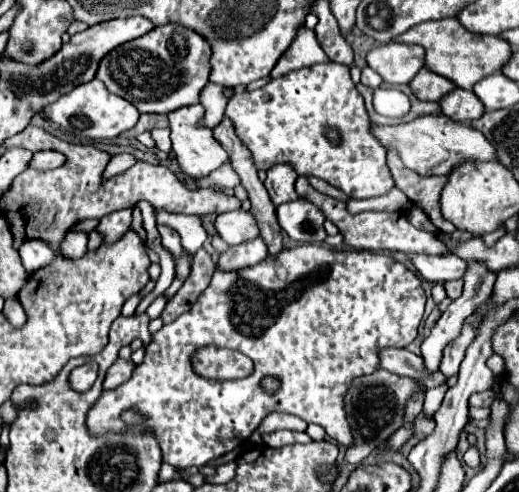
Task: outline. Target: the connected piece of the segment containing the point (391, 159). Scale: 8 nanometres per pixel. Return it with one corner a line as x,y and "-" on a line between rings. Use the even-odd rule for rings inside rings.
392,149
386,153
386,159
388,159
388,169
396,181
396,187
400,187
412,203
422,207
440,231
446,233
456,231
456,227
440,213
440,191
444,189
448,177
420,177
418,173
406,169
404,163
398,159
398,153

